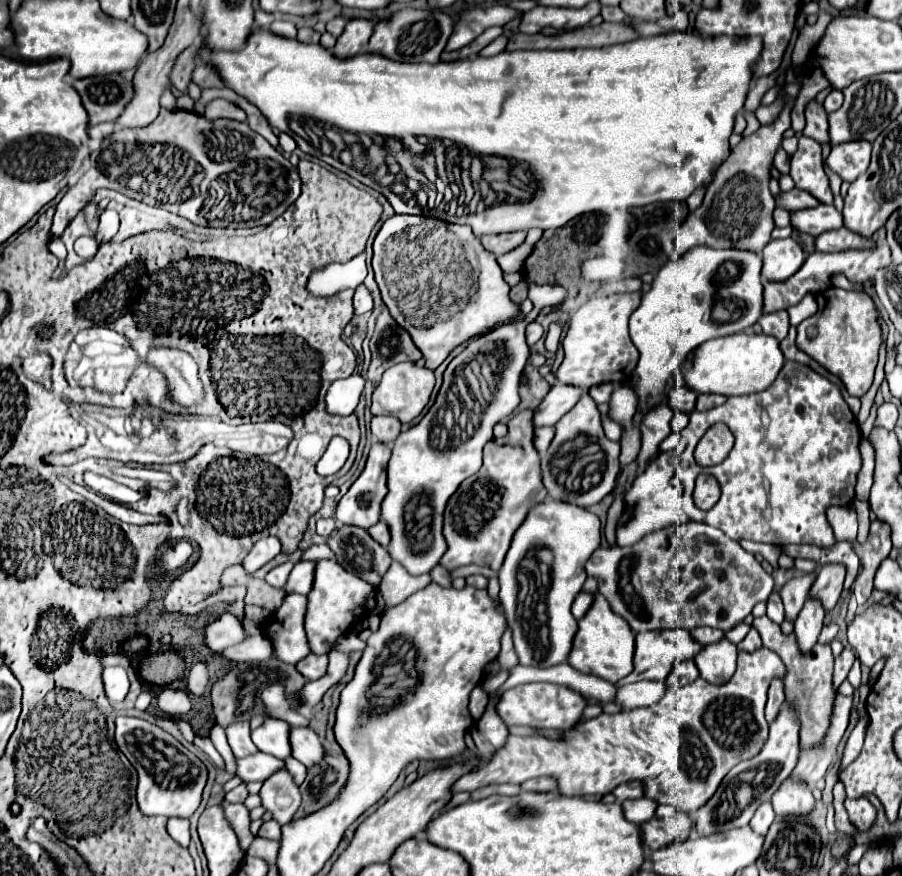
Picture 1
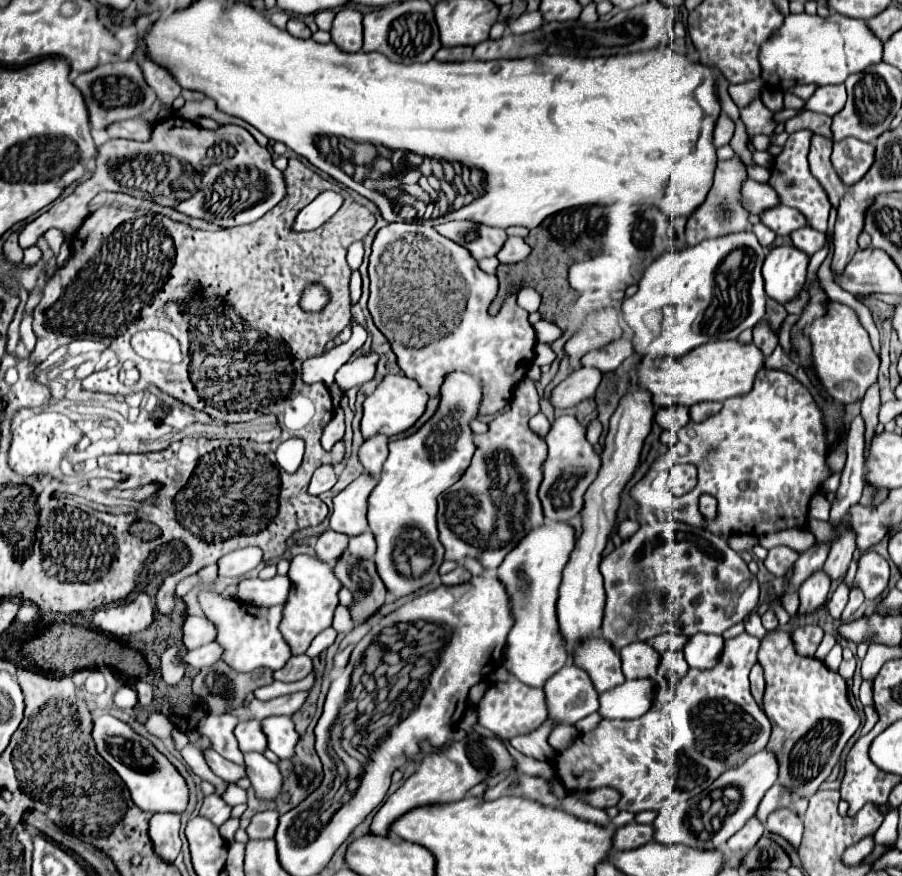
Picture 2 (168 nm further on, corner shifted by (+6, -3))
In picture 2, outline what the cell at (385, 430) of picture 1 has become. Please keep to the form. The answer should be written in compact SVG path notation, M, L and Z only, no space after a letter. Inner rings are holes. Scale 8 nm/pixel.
M373 435L359 449L359 461L361 461L361 465L365 467L367 473L371 473L377 479L379 479L381 465L387 459L387 443L389 443L387 435Z

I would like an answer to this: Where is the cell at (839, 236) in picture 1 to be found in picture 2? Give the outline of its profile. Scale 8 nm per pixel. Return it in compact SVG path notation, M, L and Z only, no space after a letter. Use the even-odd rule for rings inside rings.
M803 227L803 229L793 231L793 233L791 233L791 239L793 239L793 245L799 247L799 249L801 249L803 253L807 253L809 257L811 257L813 253L817 253L819 249L823 249L825 243L827 243L825 233L819 233L819 231L811 229L811 227Z

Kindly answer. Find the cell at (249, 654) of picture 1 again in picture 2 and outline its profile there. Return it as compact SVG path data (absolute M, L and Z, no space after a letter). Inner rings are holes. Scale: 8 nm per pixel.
M207 643L207 645L199 647L199 649L187 651L181 657L181 663L189 663L191 667L201 669L201 667L209 667L211 663L221 661L221 657L223 657L223 647L219 647L219 643Z

